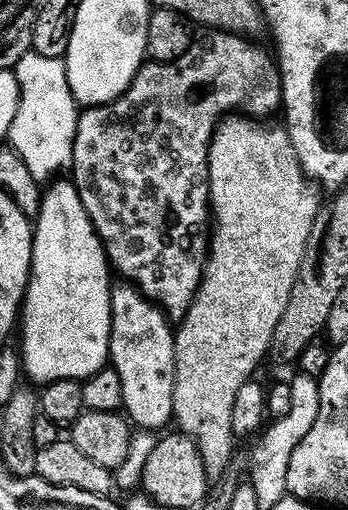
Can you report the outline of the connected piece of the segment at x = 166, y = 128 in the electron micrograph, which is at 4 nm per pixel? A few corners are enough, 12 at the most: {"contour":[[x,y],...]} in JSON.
{"contour":[[213,29],[79,110],[72,182],[171,321],[208,258],[210,139],[282,107]]}

